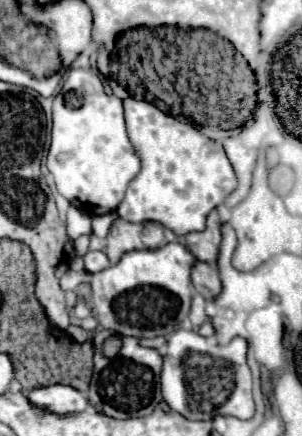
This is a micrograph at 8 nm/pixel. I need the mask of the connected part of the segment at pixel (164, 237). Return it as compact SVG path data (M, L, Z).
M117 218L107 234L107 248L105 254L111 264L117 264L121 254L131 250L145 250L145 248L161 248L169 242L175 242L177 236L155 222L147 224L131 224Z

